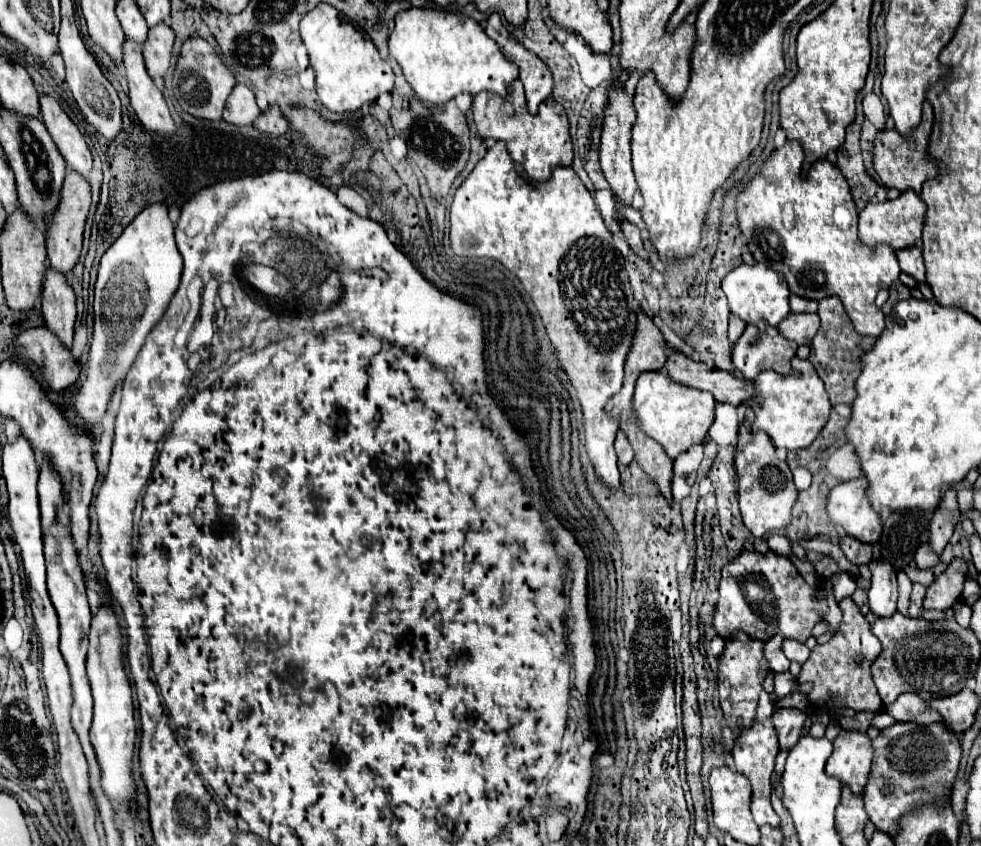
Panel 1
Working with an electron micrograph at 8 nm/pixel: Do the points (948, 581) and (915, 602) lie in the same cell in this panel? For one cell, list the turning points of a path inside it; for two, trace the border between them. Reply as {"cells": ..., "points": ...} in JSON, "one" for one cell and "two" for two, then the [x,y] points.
{"cells":"two","points":[[923,610],[923,602],[924,597],[927,593],[927,588]]}

